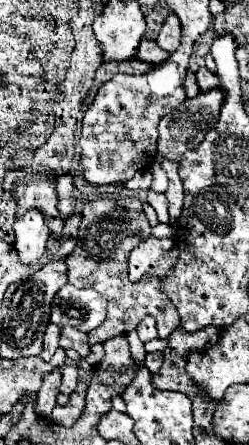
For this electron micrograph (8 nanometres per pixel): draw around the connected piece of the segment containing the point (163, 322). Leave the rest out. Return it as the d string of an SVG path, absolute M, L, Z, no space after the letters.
M101 197L89 201L81 211L79 239L73 253L65 259L69 267L69 283L95 289L109 301L107 317L99 327L89 331L89 345L105 343L117 335L129 335L137 325L147 317L155 317L157 333L161 339L167 339L169 333L179 327L179 315L167 295L161 291L159 279L147 275L139 283L129 283L127 279L127 257L141 241L151 235L151 225L143 211L143 203L137 197L109 199Z

